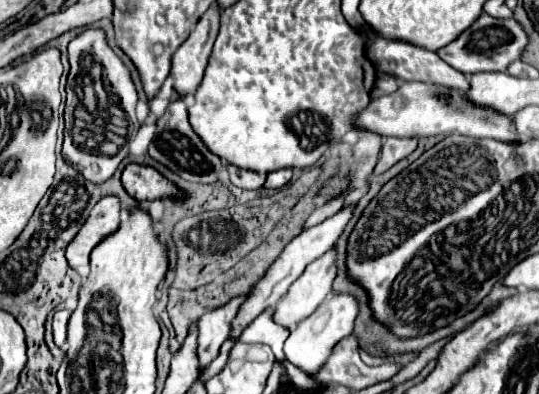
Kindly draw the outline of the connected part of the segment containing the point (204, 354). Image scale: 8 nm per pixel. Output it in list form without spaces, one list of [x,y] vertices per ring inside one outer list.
[[[243,296],[231,298],[231,302],[223,304],[219,310],[211,310],[203,314],[199,320],[199,362],[201,368],[205,368],[211,360],[219,356],[221,344],[227,340],[227,334],[231,334],[231,318],[235,318],[235,310],[239,310],[239,302],[243,302]]]

